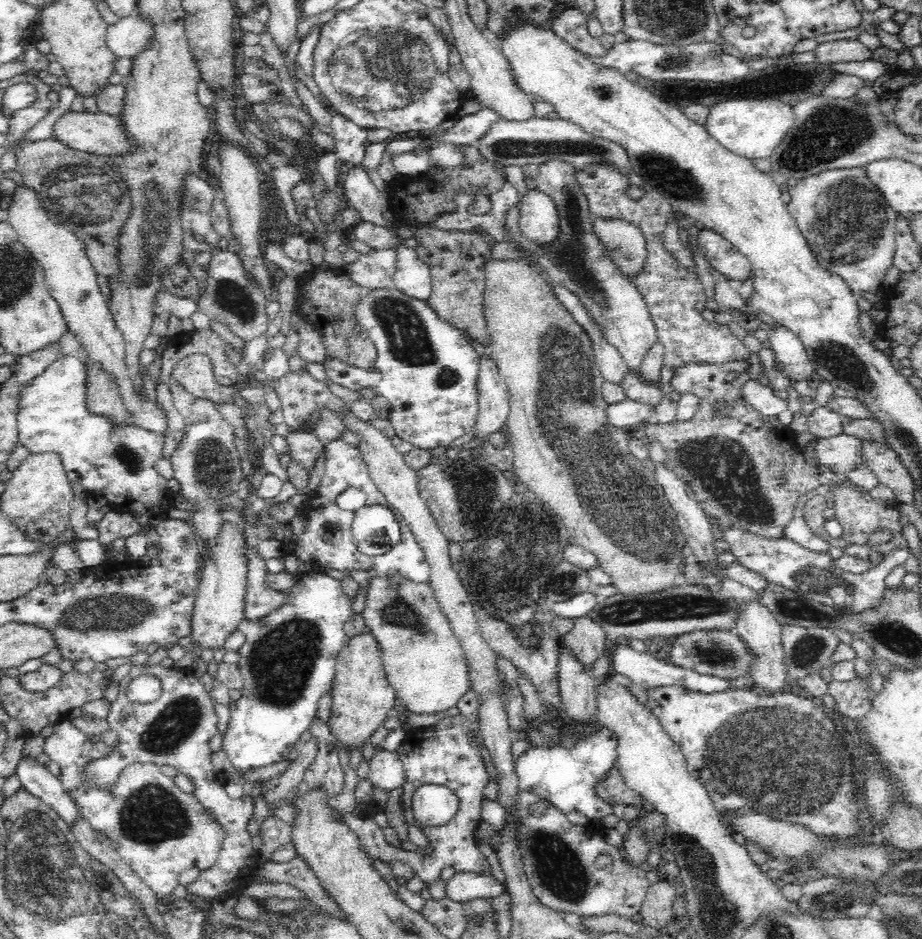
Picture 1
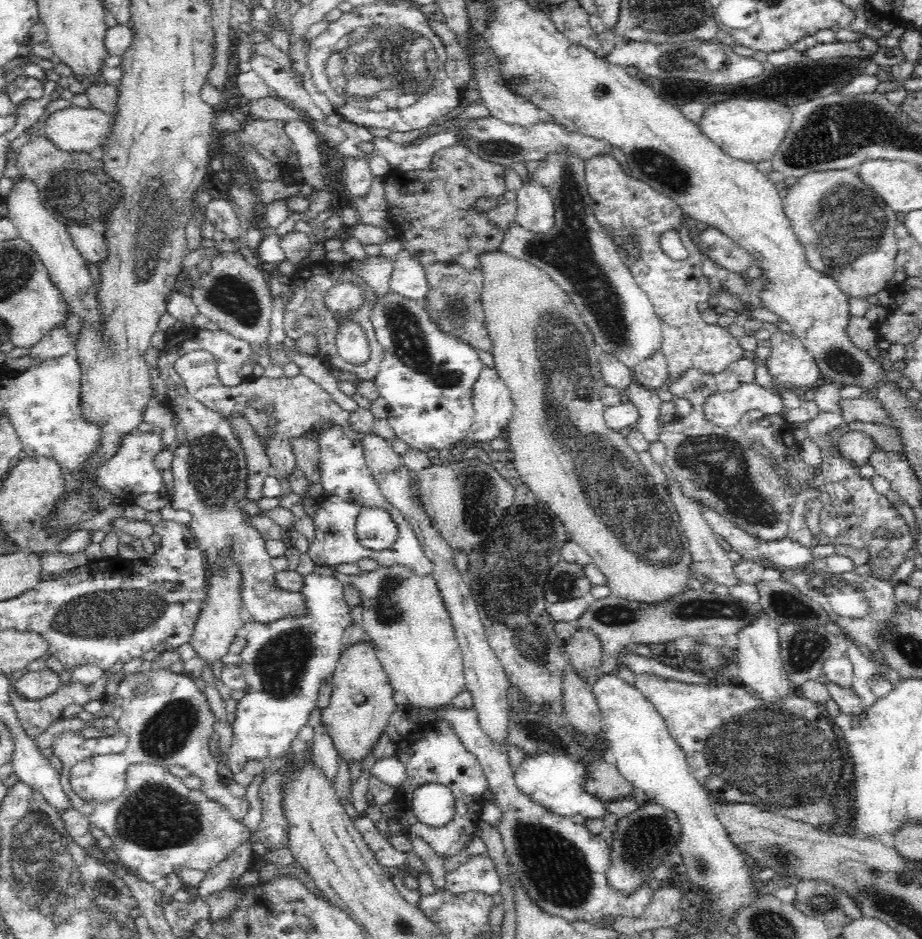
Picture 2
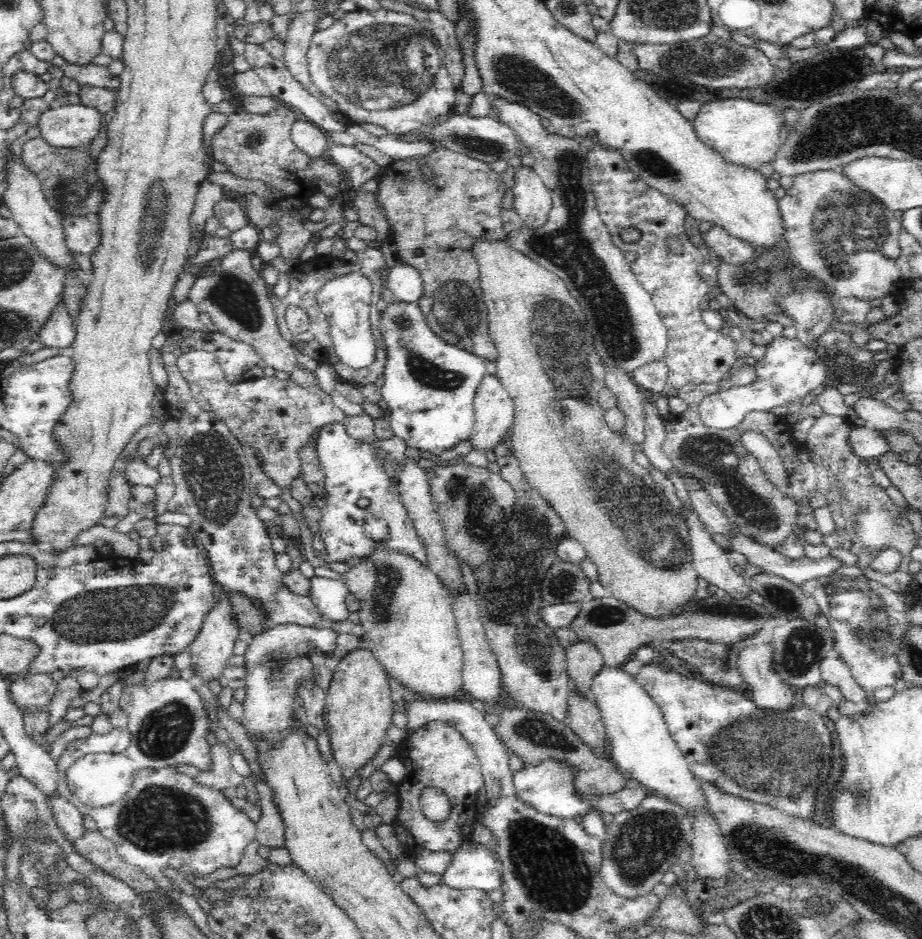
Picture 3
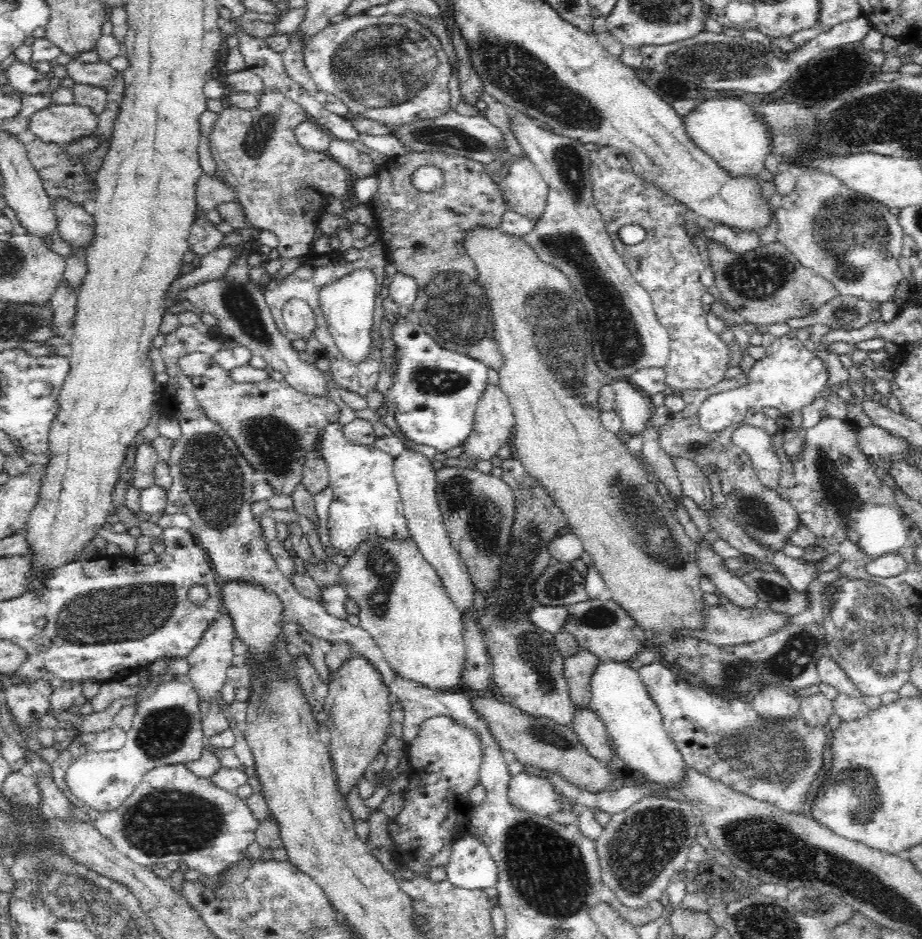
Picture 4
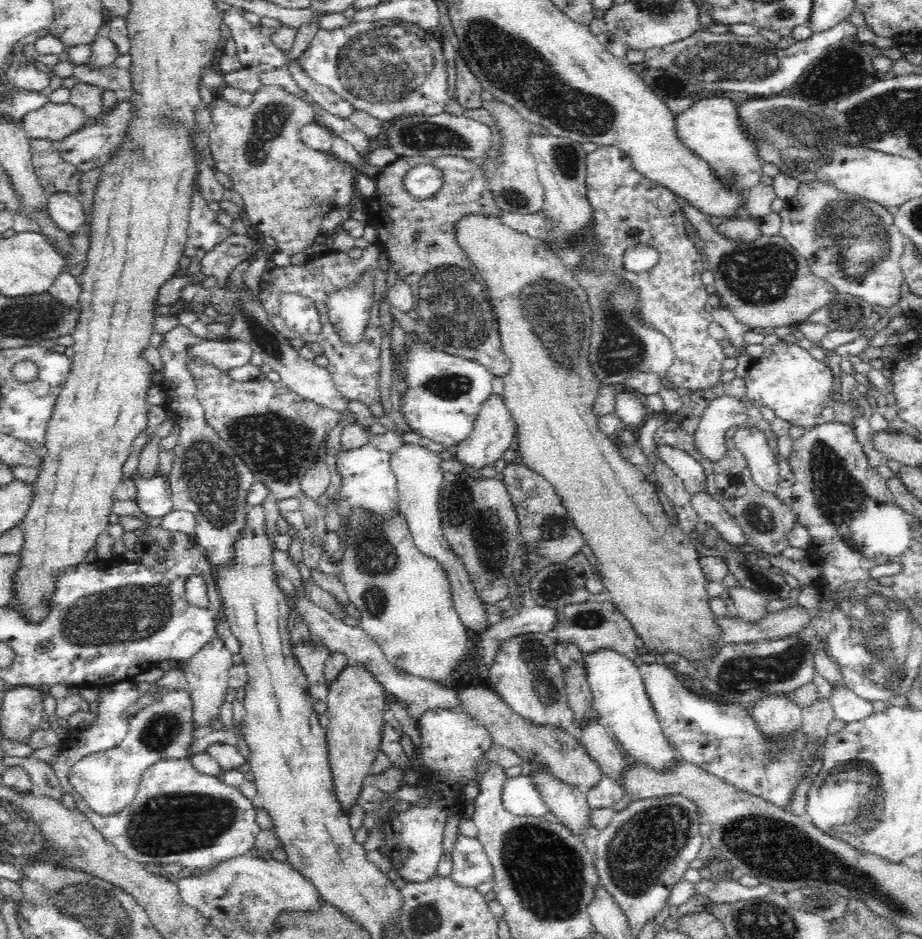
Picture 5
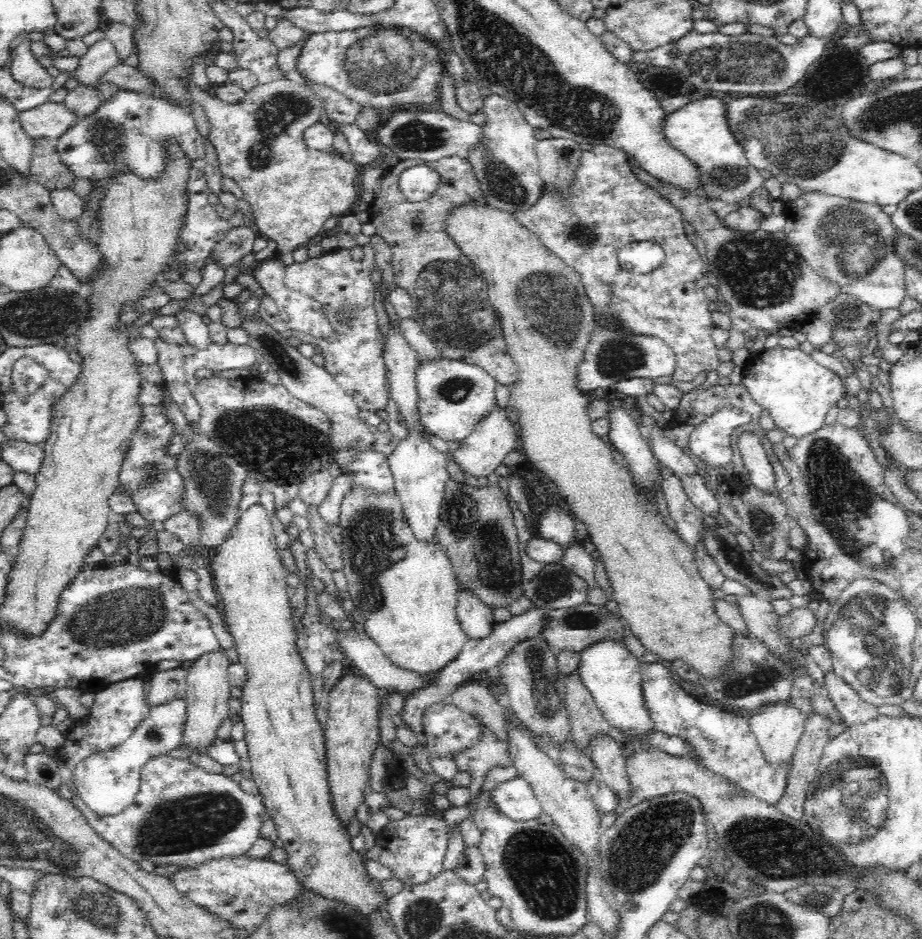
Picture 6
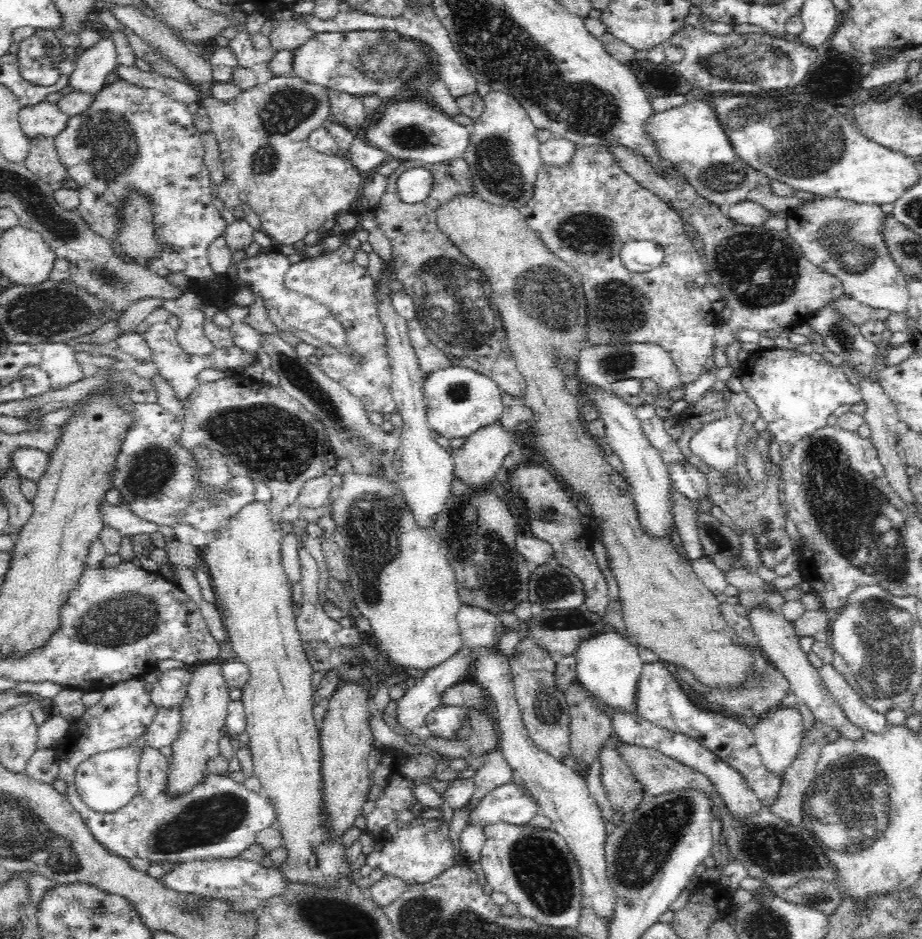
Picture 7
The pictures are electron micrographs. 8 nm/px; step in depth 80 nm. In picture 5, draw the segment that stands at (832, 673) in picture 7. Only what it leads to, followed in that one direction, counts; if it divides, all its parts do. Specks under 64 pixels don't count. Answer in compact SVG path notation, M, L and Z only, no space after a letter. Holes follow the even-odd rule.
M833 686L828 699L833 706L835 718L846 723L862 720L874 712L873 703L860 698L853 690L843 686Z

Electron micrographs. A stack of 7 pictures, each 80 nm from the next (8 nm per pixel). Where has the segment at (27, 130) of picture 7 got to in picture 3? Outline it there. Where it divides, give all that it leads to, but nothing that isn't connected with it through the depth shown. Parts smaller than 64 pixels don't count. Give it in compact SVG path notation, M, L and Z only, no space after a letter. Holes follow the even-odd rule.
M52 105L38 120L40 134L56 148L85 150L102 132L104 115L94 107Z

